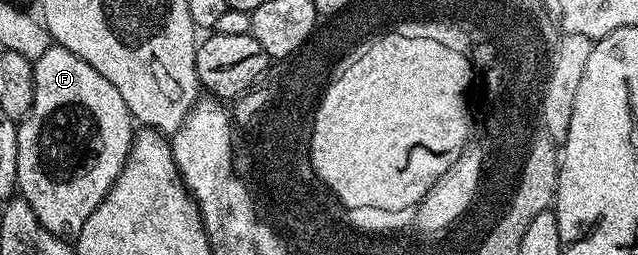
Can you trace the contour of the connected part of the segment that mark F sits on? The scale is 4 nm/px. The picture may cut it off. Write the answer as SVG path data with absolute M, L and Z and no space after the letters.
M52 44L44 52L44 56L40 56L34 62L34 103L32 108L26 114L26 117L17 123L18 128L18 185L21 197L26 199L30 207L36 212L36 216L40 220L40 224L44 224L44 228L48 228L48 232L59 236L77 236L82 231L84 224L92 212L96 212L96 208L106 199L111 186L120 176L120 172L124 168L126 158L130 155L130 149L134 143L134 135L136 133L136 119L130 114L128 104L124 104L124 96L120 96L120 92L116 92L116 88L112 88L112 84L108 84L108 80L104 76L100 76L100 72L96 72L96 68L92 68L92 64L88 64L84 60L80 60L80 56L76 56L72 52L68 52L63 46Z

